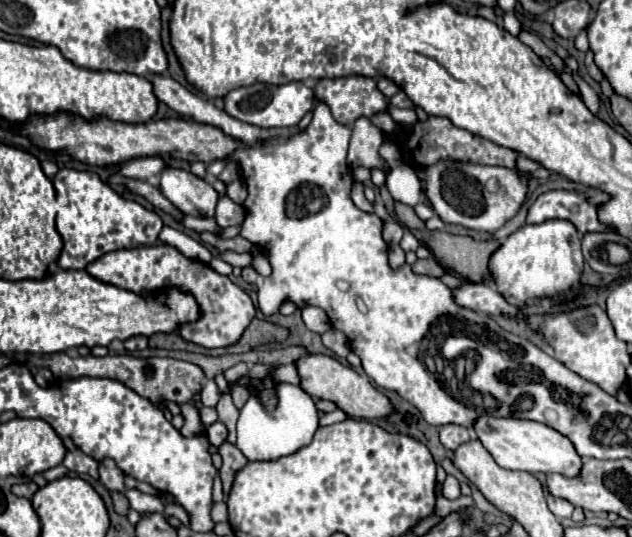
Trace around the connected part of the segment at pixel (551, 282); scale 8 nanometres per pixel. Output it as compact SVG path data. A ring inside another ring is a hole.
M551 219L539 225L523 225L507 237L489 259L489 273L497 291L517 309L531 299L543 301L559 297L579 283L583 275L583 253L577 229L563 219Z

